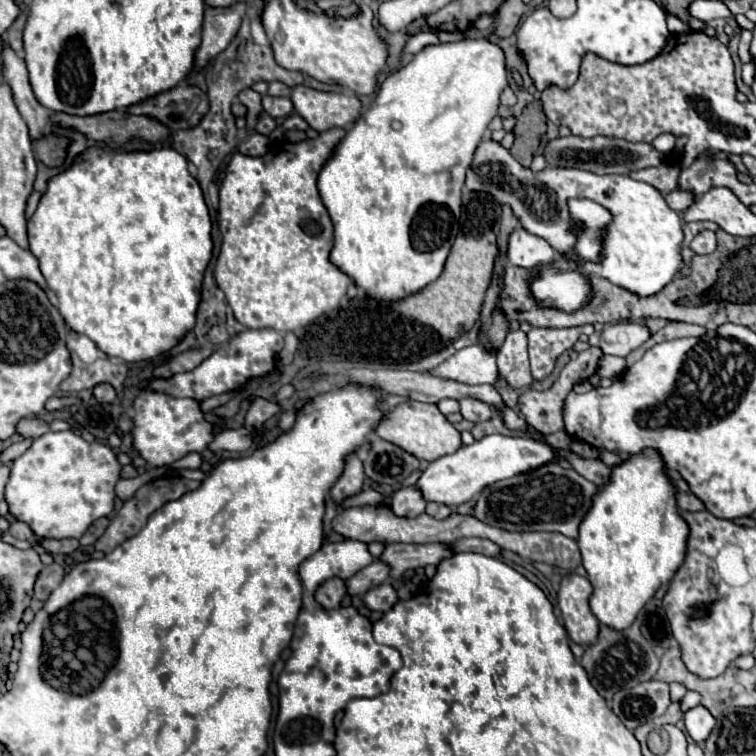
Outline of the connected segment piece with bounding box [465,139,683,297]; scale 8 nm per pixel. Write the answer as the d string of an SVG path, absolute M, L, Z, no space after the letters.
M483 139L475 151L473 163L467 171L467 181L465 181L467 189L471 191L487 191L491 193L499 203L511 205L513 213L519 217L521 225L531 231L533 235L543 237L545 241L551 243L551 247L557 253L565 253L571 255L573 253L573 245L575 245L575 237L569 225L569 209L567 209L567 199L571 197L585 197L585 199L593 199L599 205L607 207L613 213L613 223L607 229L607 237L603 241L605 249L603 249L603 259L601 263L583 263L583 269L591 275L597 277L605 277L607 281L611 281L617 287L623 287L639 297L649 297L655 295L657 291L661 291L667 283L671 283L677 273L683 267L683 257L681 257L681 243L683 243L683 219L679 213L675 213L673 209L669 209L669 205L665 203L663 195L651 187L649 183L643 181L635 181L627 175L595 175L589 171L581 171L581 169L563 169L563 167L545 167L539 173L531 173L529 169L525 169L523 165L519 165L511 153L507 149L503 149L499 143L491 141L491 139Z

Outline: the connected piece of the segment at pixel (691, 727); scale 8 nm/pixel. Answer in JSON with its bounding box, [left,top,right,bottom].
[685,705,715,743]

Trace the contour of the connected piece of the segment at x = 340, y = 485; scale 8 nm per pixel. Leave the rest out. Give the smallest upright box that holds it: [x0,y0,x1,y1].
[331,453,363,505]

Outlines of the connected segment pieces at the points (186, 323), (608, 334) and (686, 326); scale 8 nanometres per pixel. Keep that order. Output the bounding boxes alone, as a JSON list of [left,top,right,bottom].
[[27,145,213,361],[599,321,651,357],[657,323,707,341]]

